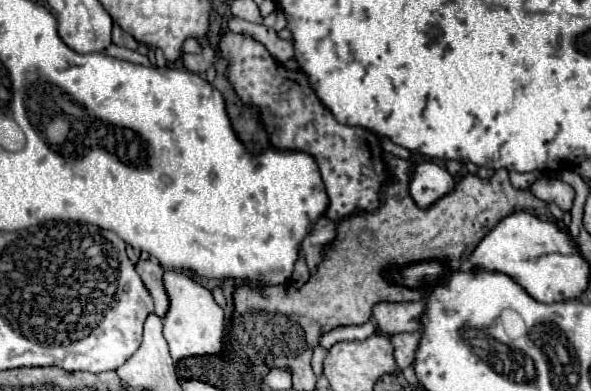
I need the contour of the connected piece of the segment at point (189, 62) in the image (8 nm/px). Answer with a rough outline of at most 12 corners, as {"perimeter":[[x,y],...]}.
{"perimeter":[[208,45],[198,55],[184,53],[180,61],[188,71],[204,75],[216,59]]}

